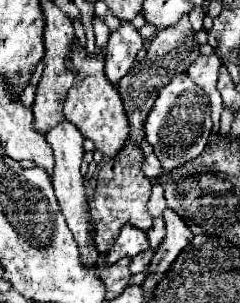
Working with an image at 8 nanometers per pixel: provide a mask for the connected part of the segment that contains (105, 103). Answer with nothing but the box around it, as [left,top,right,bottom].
[64,44,130,158]

